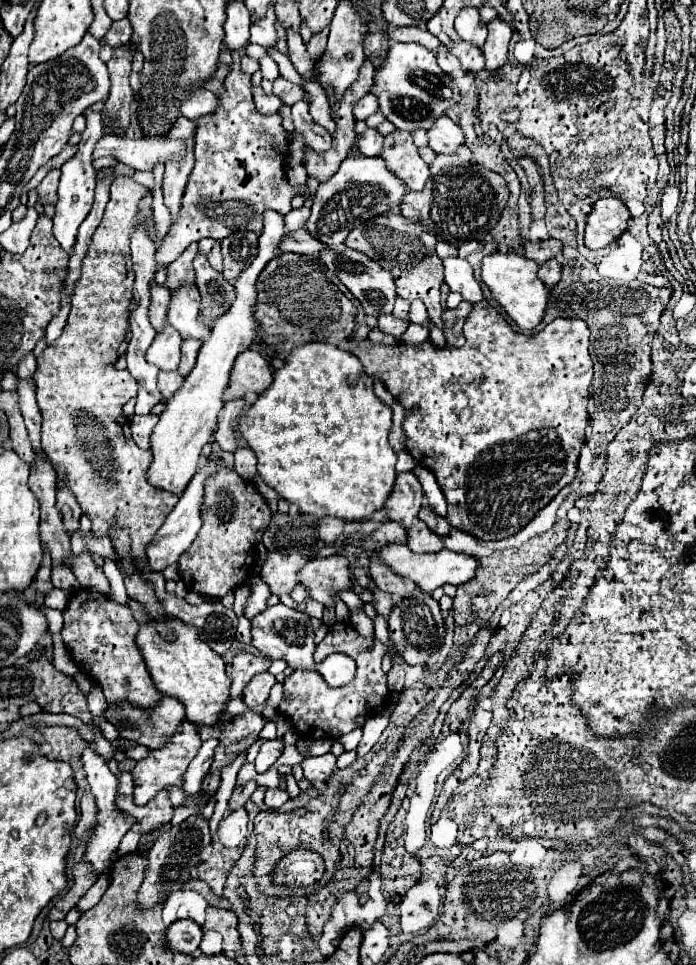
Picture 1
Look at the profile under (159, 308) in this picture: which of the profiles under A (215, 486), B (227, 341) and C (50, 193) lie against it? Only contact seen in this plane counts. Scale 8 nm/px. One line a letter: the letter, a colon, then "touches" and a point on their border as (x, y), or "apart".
A: apart
B: apart
C: apart

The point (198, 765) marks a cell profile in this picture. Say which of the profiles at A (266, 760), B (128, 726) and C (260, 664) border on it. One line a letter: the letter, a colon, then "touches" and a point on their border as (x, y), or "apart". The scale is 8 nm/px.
A: apart
B: apart
C: apart

